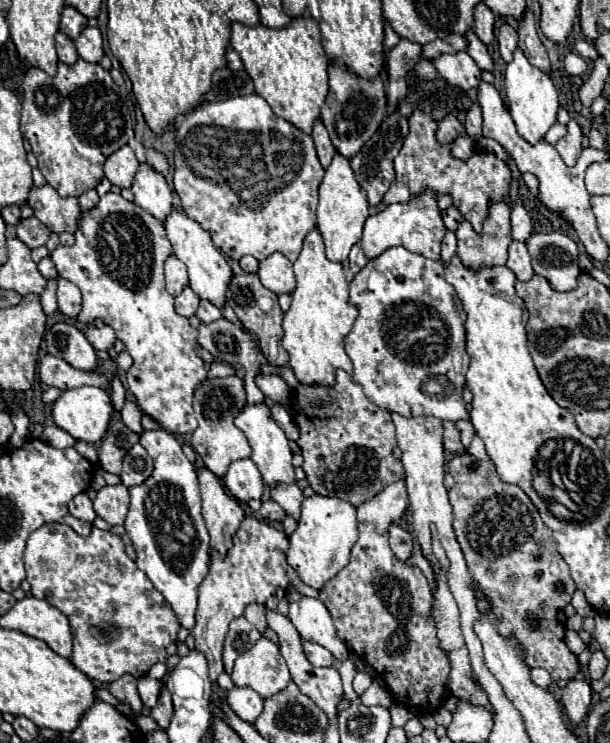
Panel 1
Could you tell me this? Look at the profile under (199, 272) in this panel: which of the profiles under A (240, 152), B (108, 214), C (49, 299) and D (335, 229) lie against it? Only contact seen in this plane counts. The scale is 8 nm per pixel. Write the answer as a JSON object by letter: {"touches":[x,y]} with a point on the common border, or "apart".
{"A":{"touches":[207,232]},"B":{"touches":[168,238]},"C":"apart","D":"apart"}

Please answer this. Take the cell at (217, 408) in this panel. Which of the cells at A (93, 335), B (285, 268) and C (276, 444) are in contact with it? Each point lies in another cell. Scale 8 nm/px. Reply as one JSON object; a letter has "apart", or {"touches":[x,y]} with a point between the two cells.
{"A":"apart","B":"apart","C":{"touches":[243,431]}}

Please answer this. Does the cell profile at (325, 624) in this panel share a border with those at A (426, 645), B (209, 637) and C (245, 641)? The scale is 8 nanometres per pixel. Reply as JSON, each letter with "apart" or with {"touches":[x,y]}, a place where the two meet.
{"A":{"touches":[334,625]},"B":{"touches":[311,597]},"C":"apart"}

